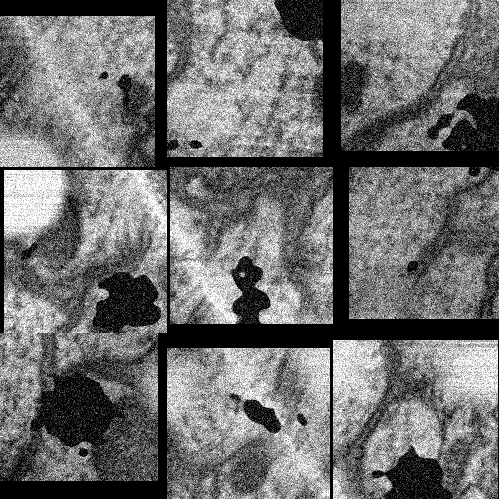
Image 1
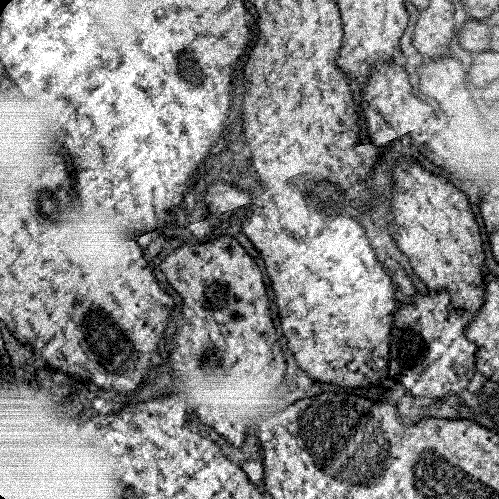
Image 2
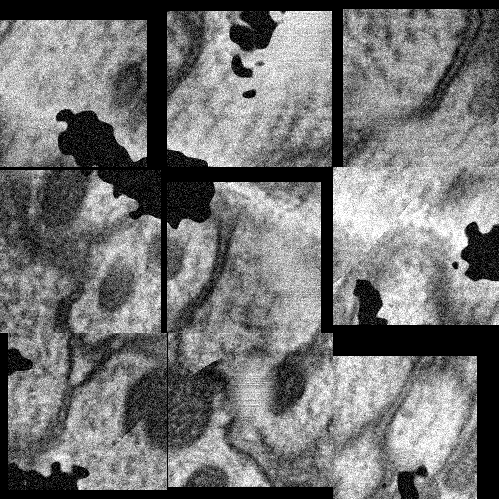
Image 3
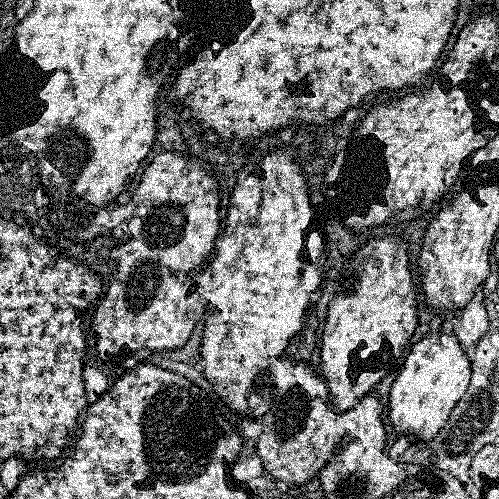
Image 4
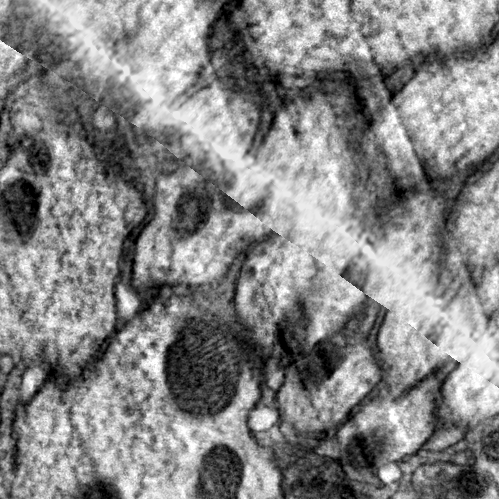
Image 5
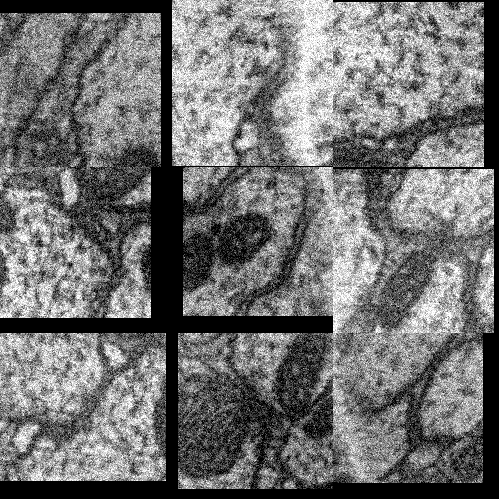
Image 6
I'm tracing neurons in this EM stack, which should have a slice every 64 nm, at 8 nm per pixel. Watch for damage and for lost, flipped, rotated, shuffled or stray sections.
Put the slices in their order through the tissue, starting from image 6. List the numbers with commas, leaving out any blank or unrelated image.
6, 5, 4, 3, 2, 1

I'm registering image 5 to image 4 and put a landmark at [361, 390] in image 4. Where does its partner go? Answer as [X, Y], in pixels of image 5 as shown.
[411, 383]

